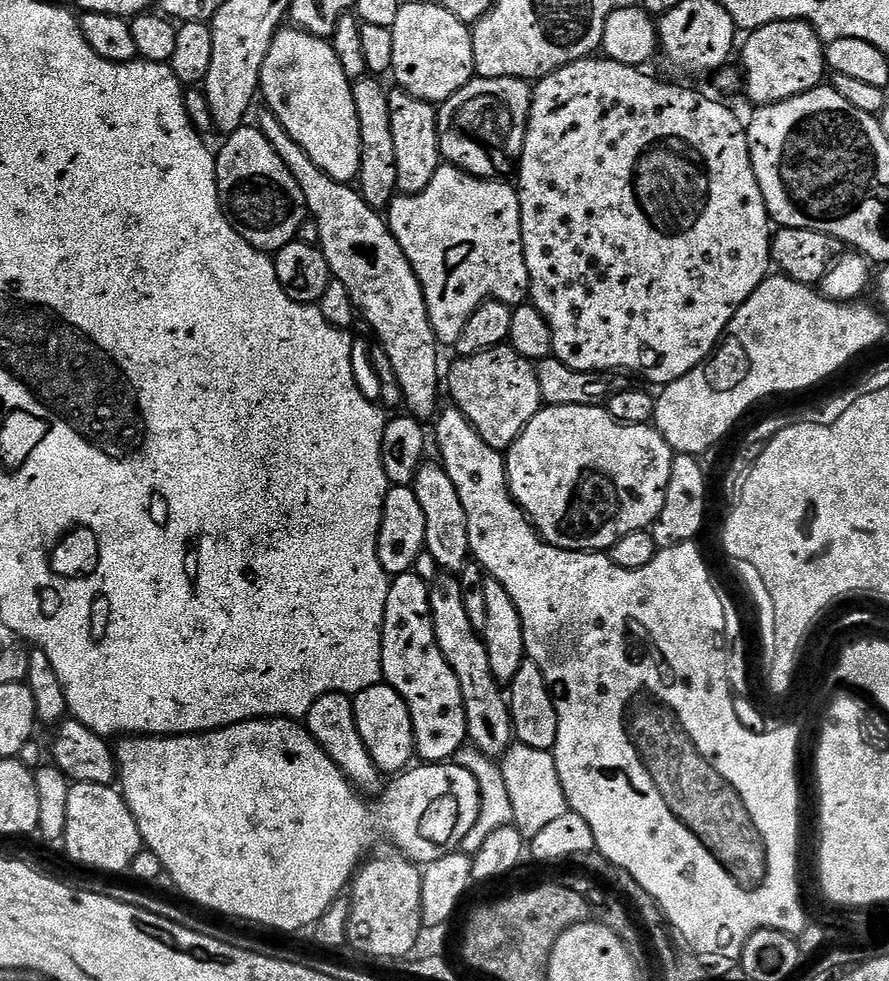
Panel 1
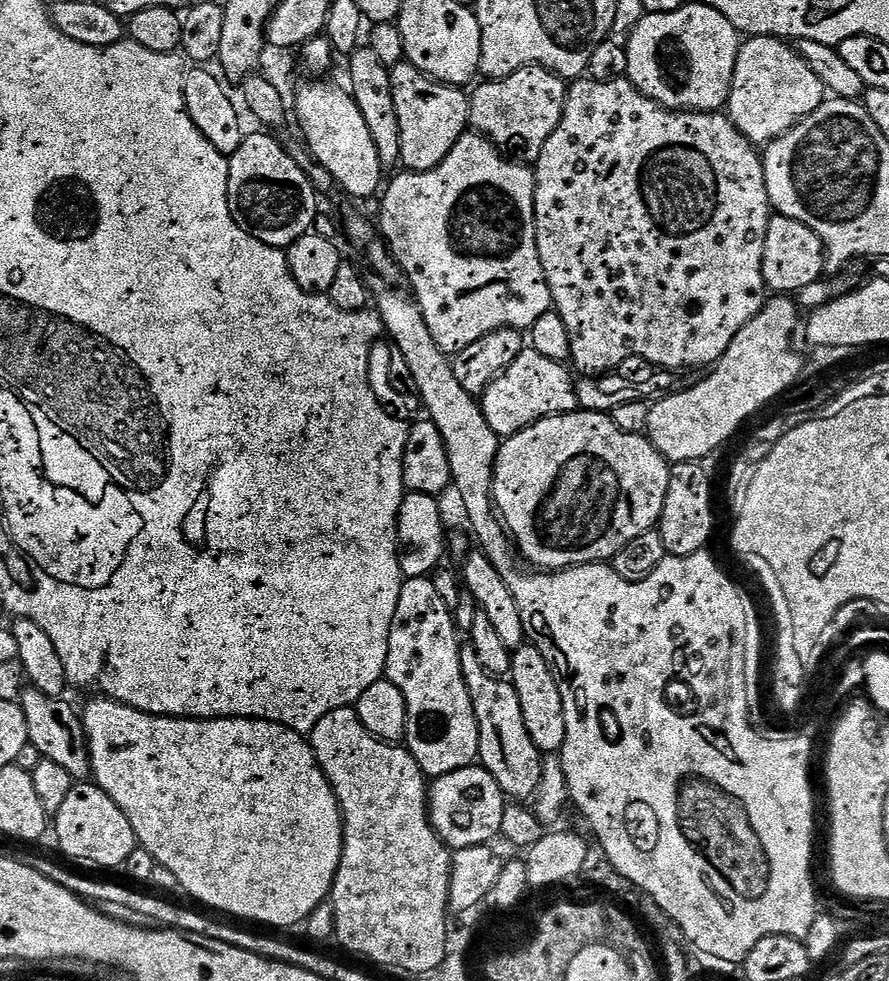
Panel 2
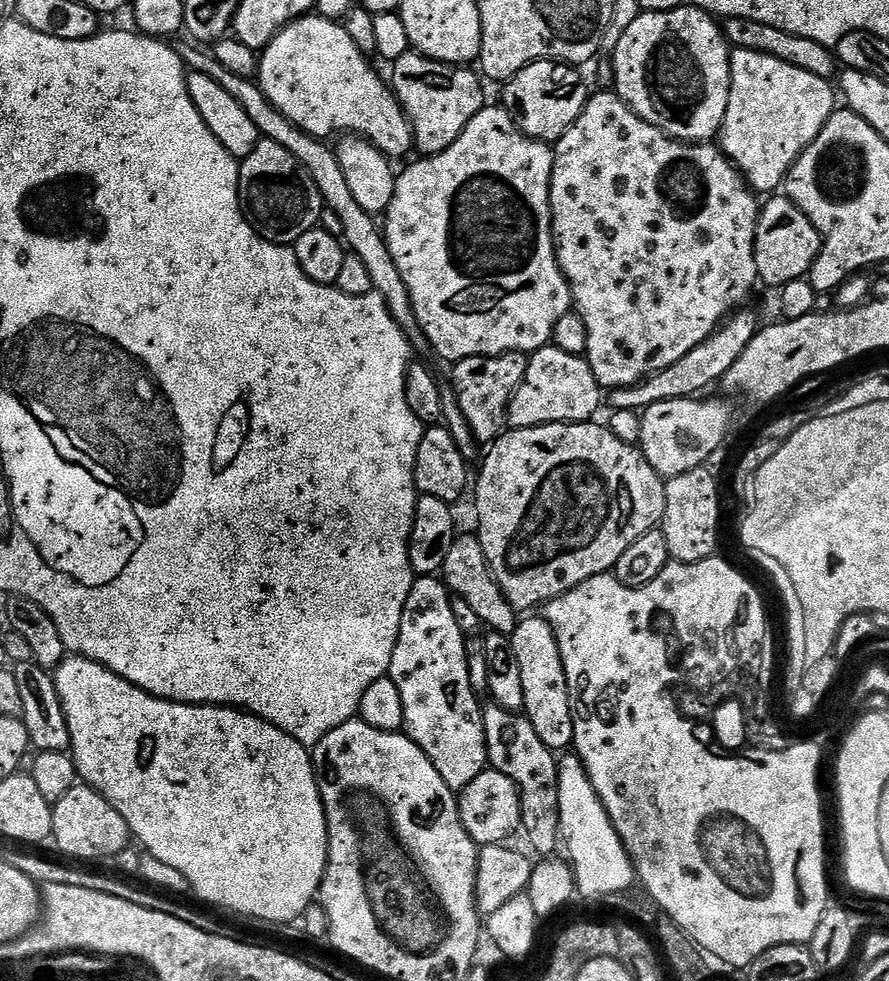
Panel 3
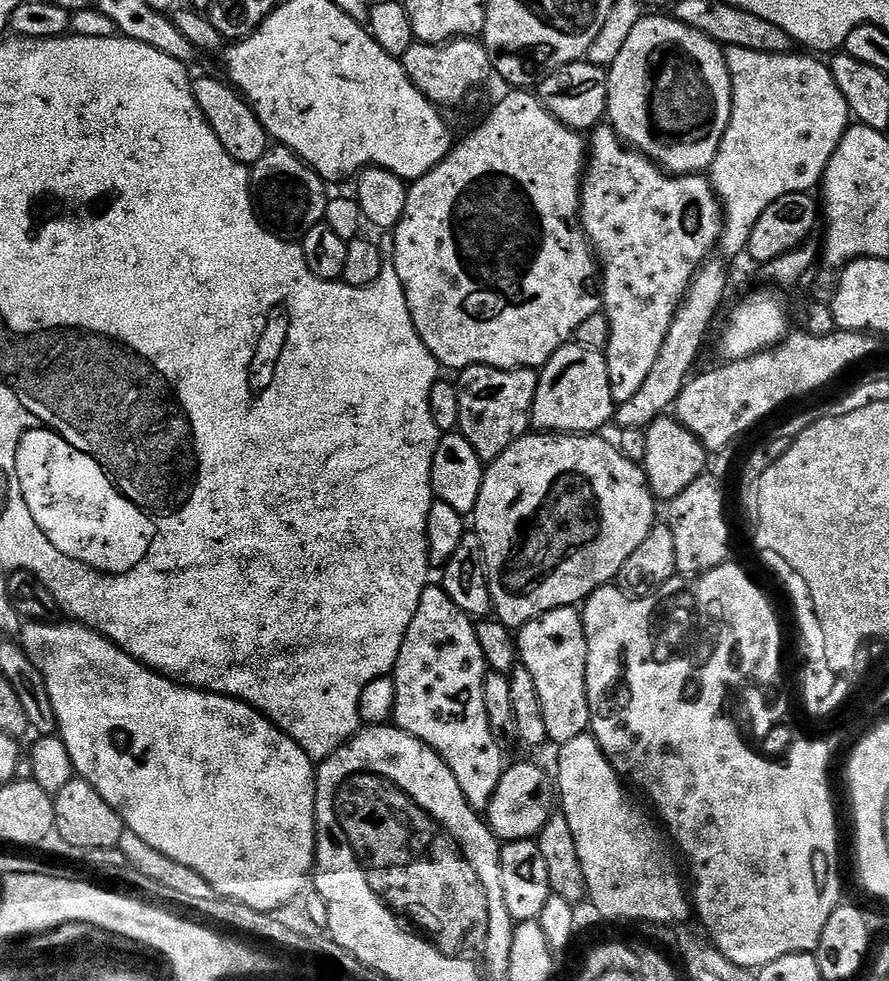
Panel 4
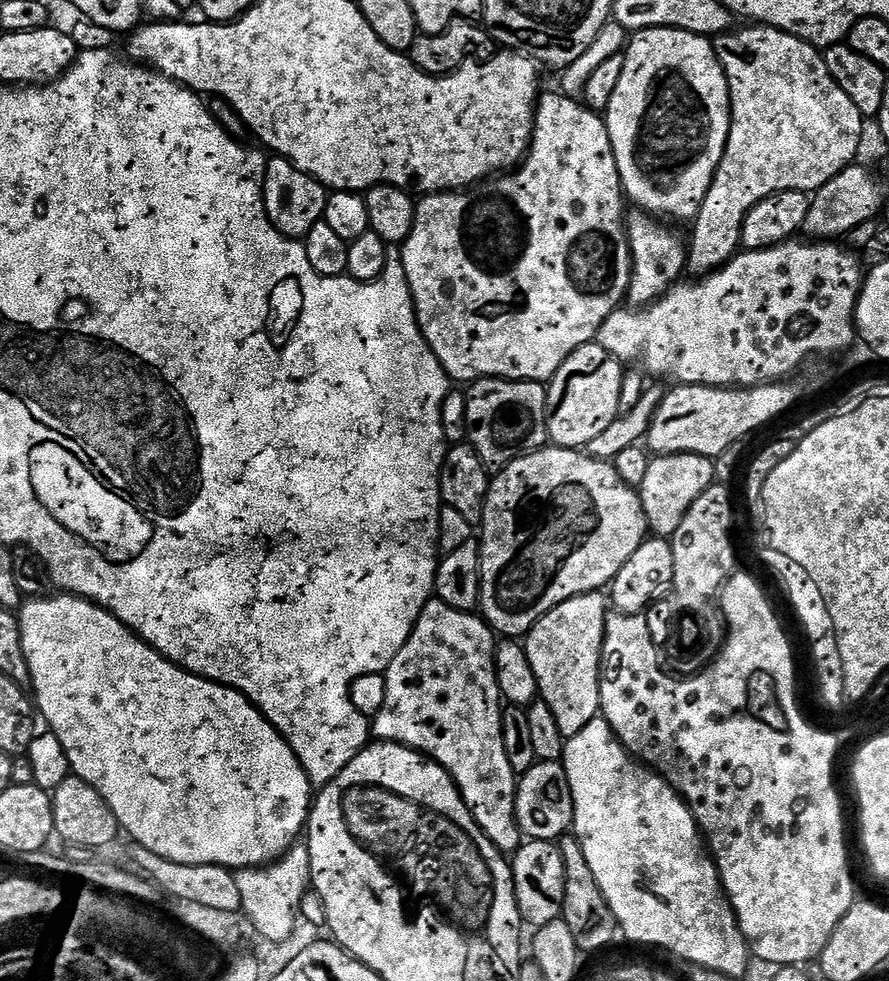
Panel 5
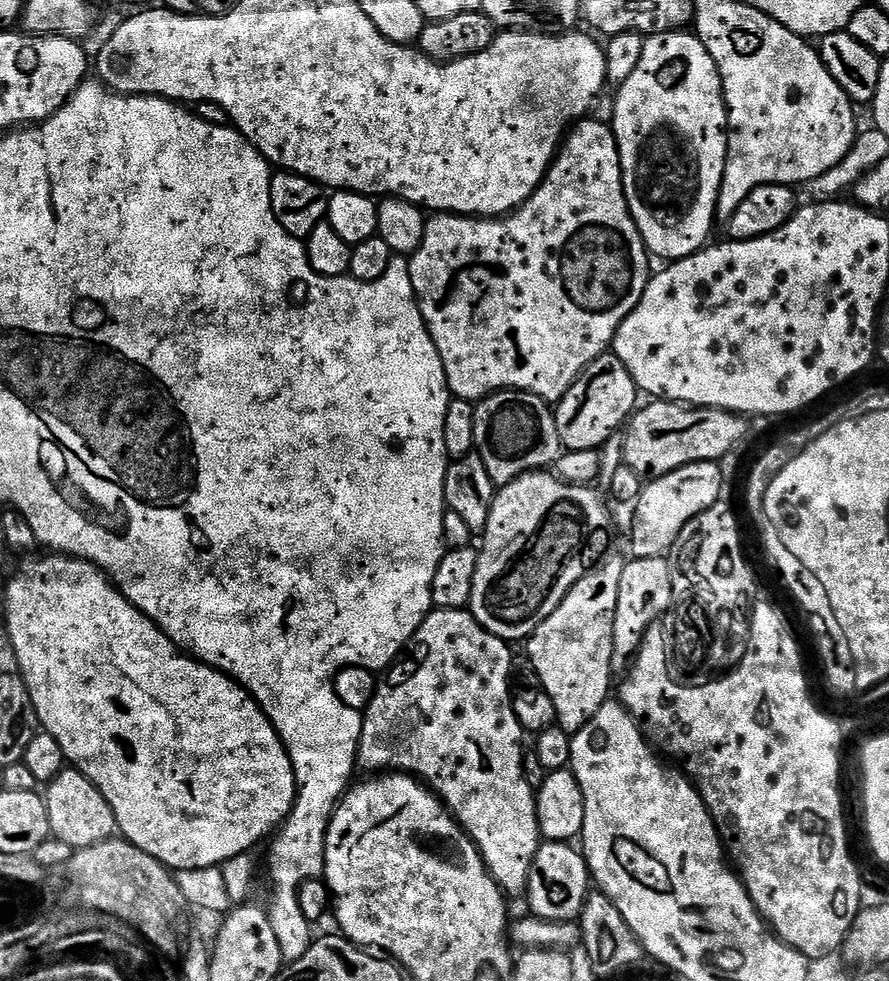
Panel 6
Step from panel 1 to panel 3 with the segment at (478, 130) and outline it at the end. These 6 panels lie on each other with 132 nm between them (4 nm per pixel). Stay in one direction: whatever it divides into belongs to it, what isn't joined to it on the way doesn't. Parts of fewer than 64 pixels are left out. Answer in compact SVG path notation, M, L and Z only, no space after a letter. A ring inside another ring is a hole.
M536 60L527 64L517 76L503 85L503 107L518 114L520 129L531 140L555 142L566 134L571 124L584 113L584 107L590 95L590 89L584 85L577 69L571 64L554 60Z

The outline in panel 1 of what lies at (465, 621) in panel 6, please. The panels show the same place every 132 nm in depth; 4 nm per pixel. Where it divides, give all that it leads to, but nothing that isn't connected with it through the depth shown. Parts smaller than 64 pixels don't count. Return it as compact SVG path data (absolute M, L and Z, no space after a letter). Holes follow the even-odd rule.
M416 571L391 577L382 626L383 683L388 684L406 702L414 726L416 756L430 764L451 761L468 740L466 710L462 690L450 662L438 646L434 618L430 610L430 584Z

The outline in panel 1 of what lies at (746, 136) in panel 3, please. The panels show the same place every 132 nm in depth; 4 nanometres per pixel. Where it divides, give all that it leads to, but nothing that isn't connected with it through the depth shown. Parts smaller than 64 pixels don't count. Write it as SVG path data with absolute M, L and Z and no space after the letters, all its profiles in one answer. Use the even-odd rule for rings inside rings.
M779 20L755 29L744 44L744 68L742 67L742 88L753 100L753 105L778 104L798 94L821 87L825 83L826 61L824 59L825 41L805 20Z

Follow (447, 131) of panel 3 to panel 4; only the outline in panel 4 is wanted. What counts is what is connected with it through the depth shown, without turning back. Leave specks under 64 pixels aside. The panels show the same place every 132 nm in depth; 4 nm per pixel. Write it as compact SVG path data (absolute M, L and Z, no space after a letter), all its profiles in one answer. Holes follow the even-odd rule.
M457 38L446 44L414 42L410 50L406 50L402 63L410 82L441 110L458 107L492 72L492 59L476 38Z

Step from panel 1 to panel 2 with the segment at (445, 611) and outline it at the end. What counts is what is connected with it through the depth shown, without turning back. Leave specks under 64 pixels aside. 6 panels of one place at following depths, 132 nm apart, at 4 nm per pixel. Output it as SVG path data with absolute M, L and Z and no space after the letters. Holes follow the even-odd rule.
M471 646L461 647L460 661L462 678L466 682L466 690L470 694L478 722L479 763L492 775L494 782L498 782L509 801L531 801L536 795L542 754L534 746L530 730L526 730L526 722L522 718L522 702L518 702L516 687L507 679L490 674L486 666L478 662L478 654L474 654Z

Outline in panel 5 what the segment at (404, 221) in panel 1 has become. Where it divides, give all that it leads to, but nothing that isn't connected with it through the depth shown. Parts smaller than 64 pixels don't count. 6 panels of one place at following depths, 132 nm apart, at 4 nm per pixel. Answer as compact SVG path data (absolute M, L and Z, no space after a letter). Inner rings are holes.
M559 90L545 91L536 101L536 116L532 120L532 139L528 154L515 170L481 179L467 190L424 194L415 201L416 213L412 229L404 239L398 255L406 270L406 278L416 307L416 321L422 334L434 350L444 373L453 381L475 382L497 376L503 380L539 380L547 382L560 369L562 362L574 354L583 344L593 343L606 318L625 303L632 277L632 251L628 245L626 227L626 197L620 186L620 175L614 158L614 146L610 142L608 125L599 111L585 106L579 100L571 100Z

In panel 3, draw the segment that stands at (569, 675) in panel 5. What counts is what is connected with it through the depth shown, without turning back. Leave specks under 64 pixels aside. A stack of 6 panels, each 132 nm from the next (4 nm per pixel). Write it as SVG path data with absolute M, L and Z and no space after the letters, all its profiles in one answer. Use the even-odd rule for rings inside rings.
M532 614L529 620L521 619L510 637L514 646L514 658L518 658L518 674L522 674L523 715L528 717L534 734L557 754L572 748L574 718L570 710L570 690L566 682L566 670L562 666L562 654L554 638L554 630L548 621Z

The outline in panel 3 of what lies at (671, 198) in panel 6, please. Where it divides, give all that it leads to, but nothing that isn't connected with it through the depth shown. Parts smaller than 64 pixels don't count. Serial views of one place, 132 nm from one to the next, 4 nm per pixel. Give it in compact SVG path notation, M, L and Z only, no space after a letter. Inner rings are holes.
M681 6L669 12L641 12L640 16L636 17L634 22L627 27L617 48L611 52L610 60L612 60L612 72L616 75L616 85L614 85L616 95L631 106L634 114L638 114L643 120L650 122L650 126L662 130L667 136L671 136L673 140L682 140L690 144L712 142L719 137L720 128L726 118L726 106L730 98L730 62L732 57L730 55L730 45L724 38L723 27L708 13L691 6Z

